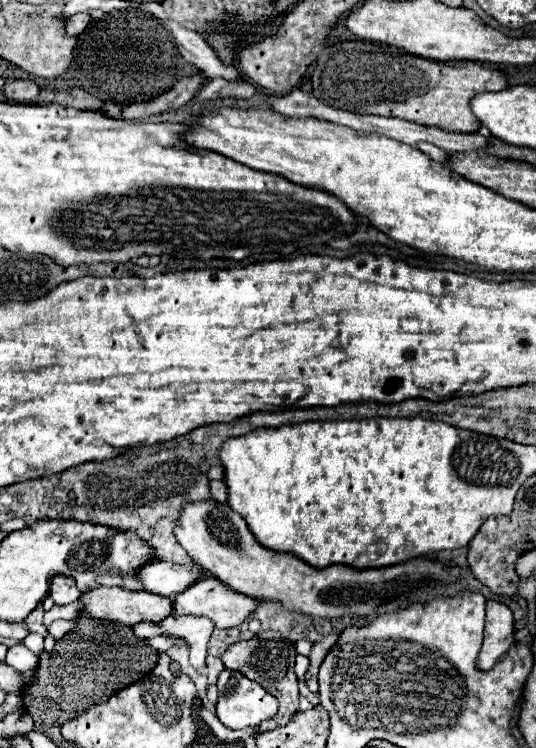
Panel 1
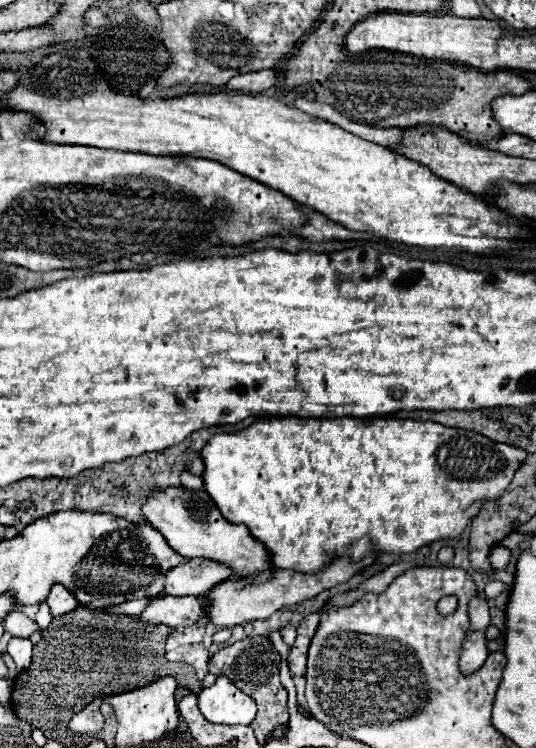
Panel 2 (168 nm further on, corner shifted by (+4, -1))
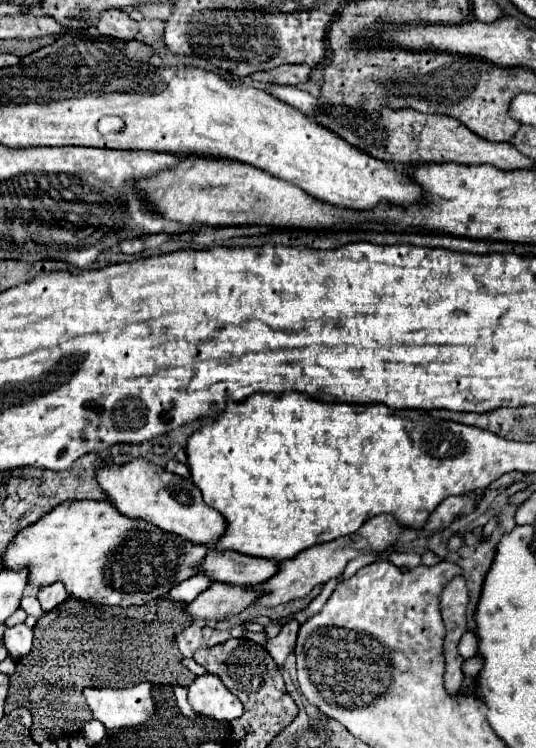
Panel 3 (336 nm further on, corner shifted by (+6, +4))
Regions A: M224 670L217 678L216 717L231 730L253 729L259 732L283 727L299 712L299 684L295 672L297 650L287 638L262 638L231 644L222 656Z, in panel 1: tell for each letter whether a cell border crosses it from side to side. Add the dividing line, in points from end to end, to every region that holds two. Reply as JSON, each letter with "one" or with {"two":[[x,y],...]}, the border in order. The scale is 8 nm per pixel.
{"A":{"two":[[225,667],[240,671],[277,699],[276,714],[265,720],[258,729]]}}

